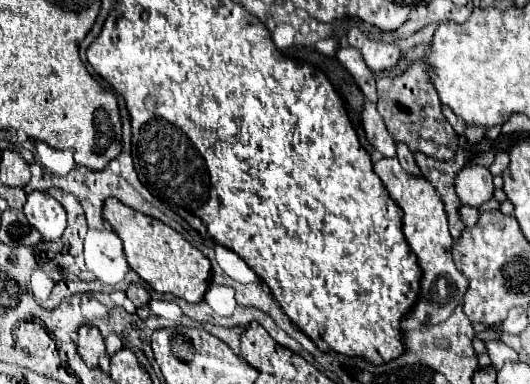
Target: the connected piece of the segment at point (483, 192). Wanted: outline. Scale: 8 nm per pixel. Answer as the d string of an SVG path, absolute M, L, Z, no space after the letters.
M466 165L454 179L454 189L462 205L480 207L484 201L492 199L492 175L486 167Z

